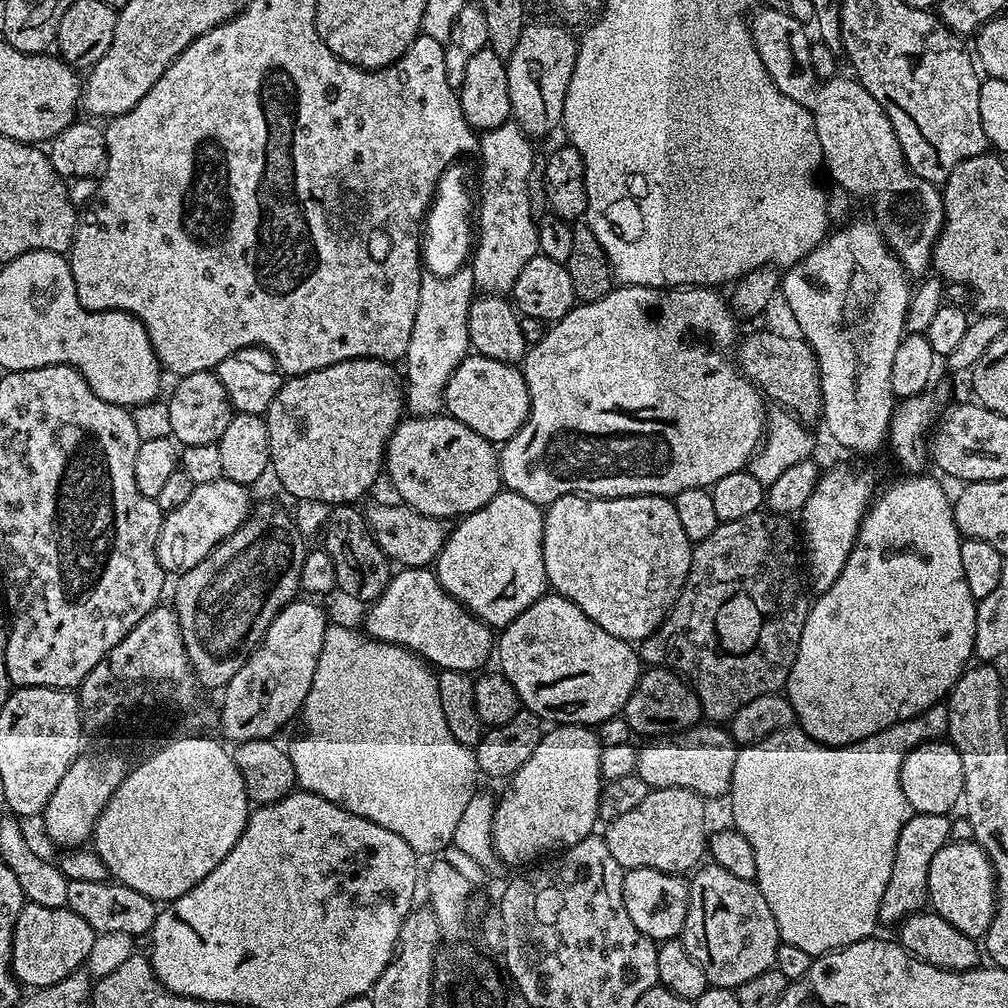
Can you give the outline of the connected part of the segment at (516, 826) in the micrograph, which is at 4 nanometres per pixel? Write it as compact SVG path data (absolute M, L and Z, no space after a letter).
M561 724L551 730L545 731L538 746L534 746L534 754L530 754L522 770L507 781L508 789L500 800L498 796L492 845L501 865L531 865L528 864L531 860L539 861L582 842L582 838L593 835L592 827L598 824L602 740L592 733L595 731L591 727L583 724Z

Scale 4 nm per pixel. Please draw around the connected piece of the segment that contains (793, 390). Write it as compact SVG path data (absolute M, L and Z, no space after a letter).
M760 330L739 341L734 360L741 375L747 377L769 401L774 400L780 403L777 405L792 412L801 423L817 423L821 419L823 404L820 368L812 347L803 337L788 338L776 332Z

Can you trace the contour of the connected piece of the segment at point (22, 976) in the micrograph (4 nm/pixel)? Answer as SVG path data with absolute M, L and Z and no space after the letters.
M25 903L12 931L12 975L32 990L54 986L54 982L62 982L71 972L85 967L84 959L91 954L96 940L98 933L67 906L51 908Z

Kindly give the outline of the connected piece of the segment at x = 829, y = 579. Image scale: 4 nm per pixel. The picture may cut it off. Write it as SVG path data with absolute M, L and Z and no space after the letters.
M840 464L829 472L827 469L814 486L814 494L810 494L806 506L798 513L802 525L802 564L810 588L812 583L813 593L830 590L830 586L838 582L838 574L842 574L842 566L877 492L876 480L870 473L848 464Z

